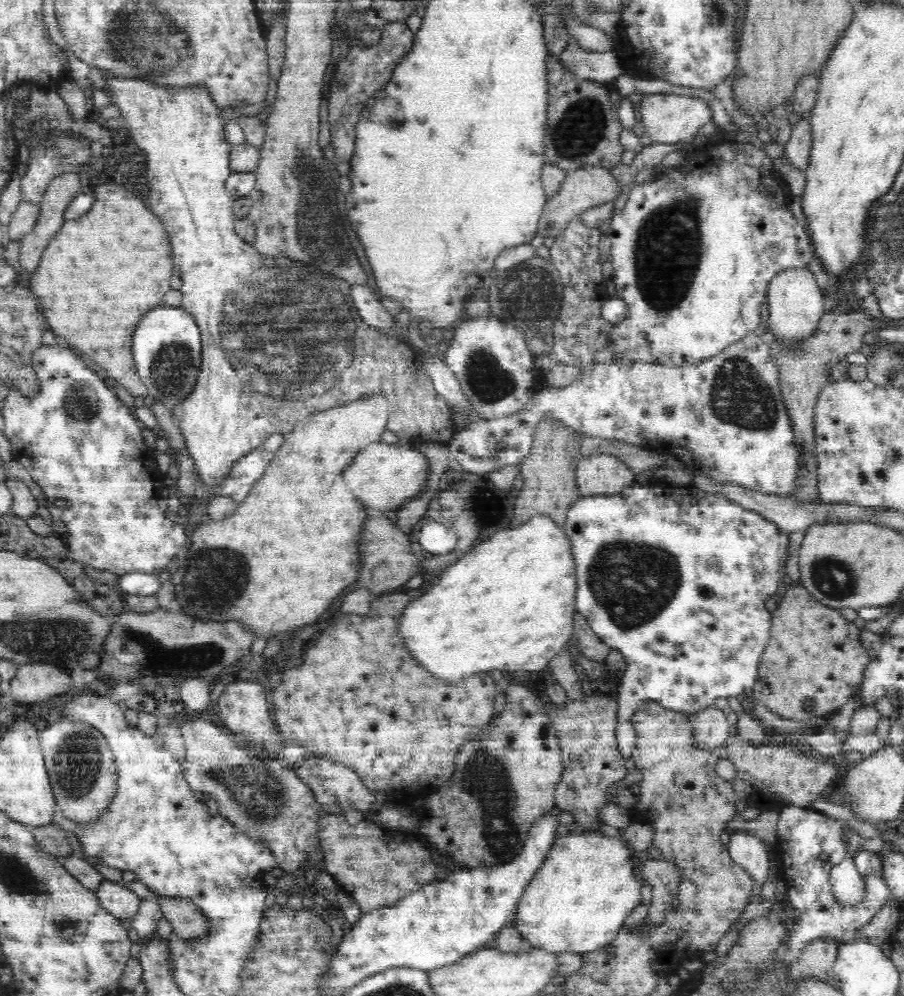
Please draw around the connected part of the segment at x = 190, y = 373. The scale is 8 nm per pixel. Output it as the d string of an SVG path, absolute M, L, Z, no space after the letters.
M176 305L176 308L158 306L158 308L150 310L140 320L140 324L138 324L136 332L134 332L134 338L132 338L132 352L134 352L133 359L138 377L148 387L150 400L160 400L165 407L172 409L187 398L199 379L203 352L201 344L201 332L195 323L193 315L180 305Z

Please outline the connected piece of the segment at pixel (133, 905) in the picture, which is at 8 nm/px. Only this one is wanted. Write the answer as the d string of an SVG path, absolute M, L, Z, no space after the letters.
M108 880L100 883L95 895L99 897L99 904L117 919L132 918L138 912L141 903L125 886Z

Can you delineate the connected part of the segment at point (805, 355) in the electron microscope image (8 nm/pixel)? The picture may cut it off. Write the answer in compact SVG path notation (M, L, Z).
M857 310L851 313L830 312L822 315L813 332L795 343L788 343L780 337L767 337L765 323L760 329L760 333L769 343L772 358L779 368L779 387L799 451L800 480L796 492L790 496L794 500L804 502L804 500L819 498L816 439L813 438L813 413L817 396L824 385L832 382L832 368L839 362L843 362L846 354L858 352L864 342L864 334L874 328L886 328L886 324L874 320L874 317L870 317L862 310Z

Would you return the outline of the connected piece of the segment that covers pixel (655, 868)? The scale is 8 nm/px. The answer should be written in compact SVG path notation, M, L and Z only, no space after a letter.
M644 858L640 861L640 872L645 884L652 886L652 902L646 918L648 922L658 924L664 920L664 912L670 908L670 900L678 894L678 868L667 860Z

